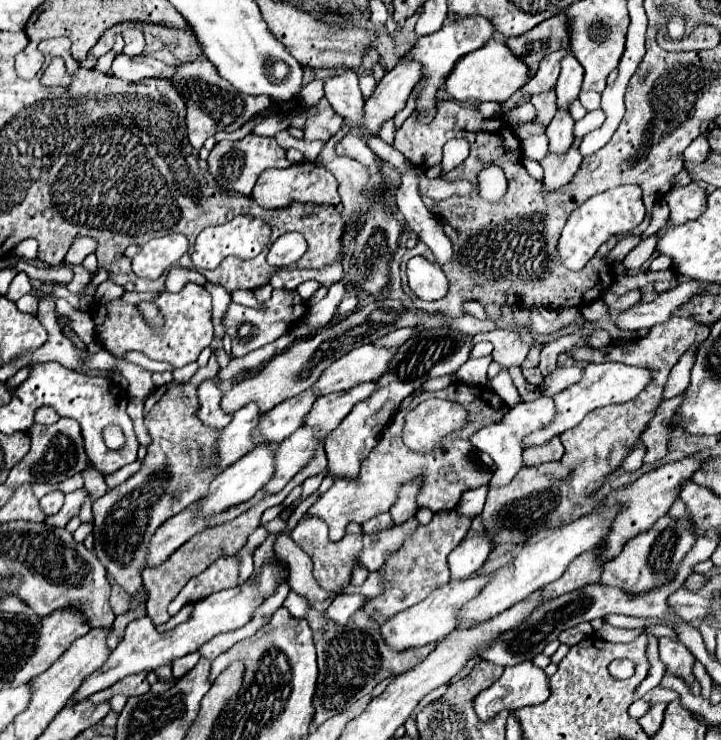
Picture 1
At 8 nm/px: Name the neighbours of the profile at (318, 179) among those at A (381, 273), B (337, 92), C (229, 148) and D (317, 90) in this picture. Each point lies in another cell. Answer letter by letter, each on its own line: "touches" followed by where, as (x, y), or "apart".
A: touches (333, 176)
B: apart
C: touches (266, 170)
D: apart

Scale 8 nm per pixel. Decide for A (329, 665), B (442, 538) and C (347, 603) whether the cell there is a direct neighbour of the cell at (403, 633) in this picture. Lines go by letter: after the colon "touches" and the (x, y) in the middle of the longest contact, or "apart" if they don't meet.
A: touches (402, 650)
B: touches (418, 602)
C: apart

